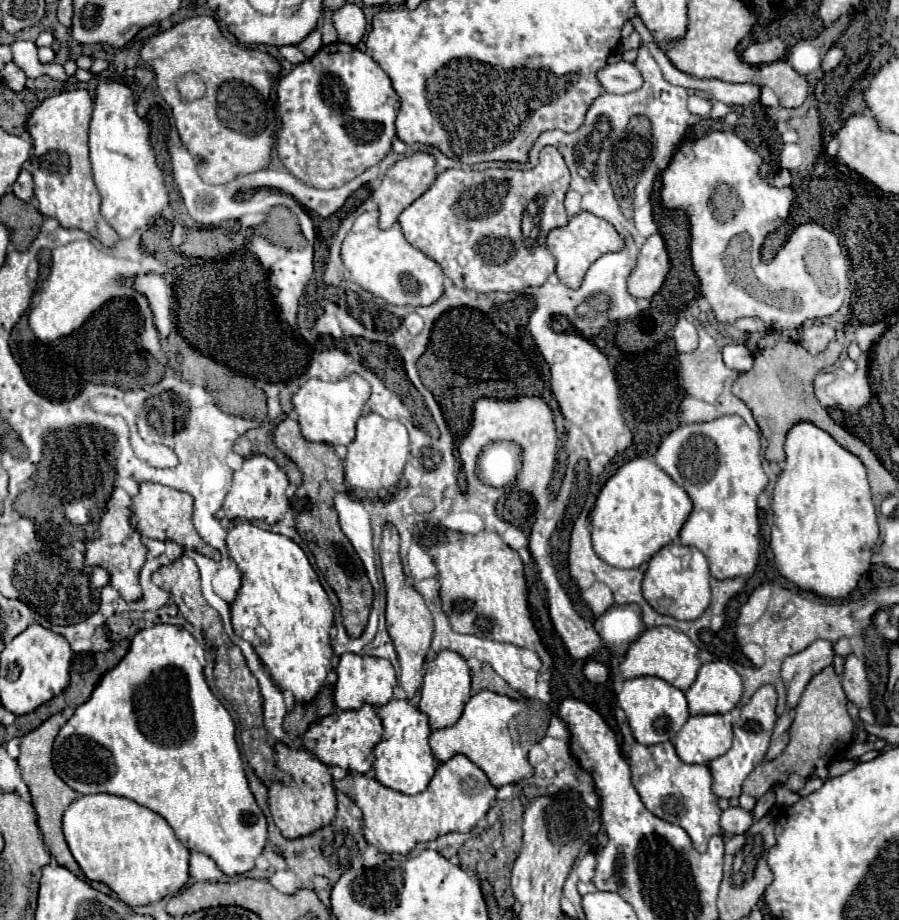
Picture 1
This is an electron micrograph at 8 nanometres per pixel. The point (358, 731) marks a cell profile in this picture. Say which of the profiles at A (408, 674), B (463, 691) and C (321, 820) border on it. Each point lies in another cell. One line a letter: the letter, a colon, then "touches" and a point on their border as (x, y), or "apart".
A: apart
B: apart
C: touches (316, 756)

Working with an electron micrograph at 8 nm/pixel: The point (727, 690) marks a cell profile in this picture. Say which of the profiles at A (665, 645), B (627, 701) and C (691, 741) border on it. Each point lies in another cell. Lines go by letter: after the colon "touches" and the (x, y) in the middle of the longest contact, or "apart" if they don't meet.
A: touches (693, 680)
B: touches (687, 704)
C: touches (707, 714)

